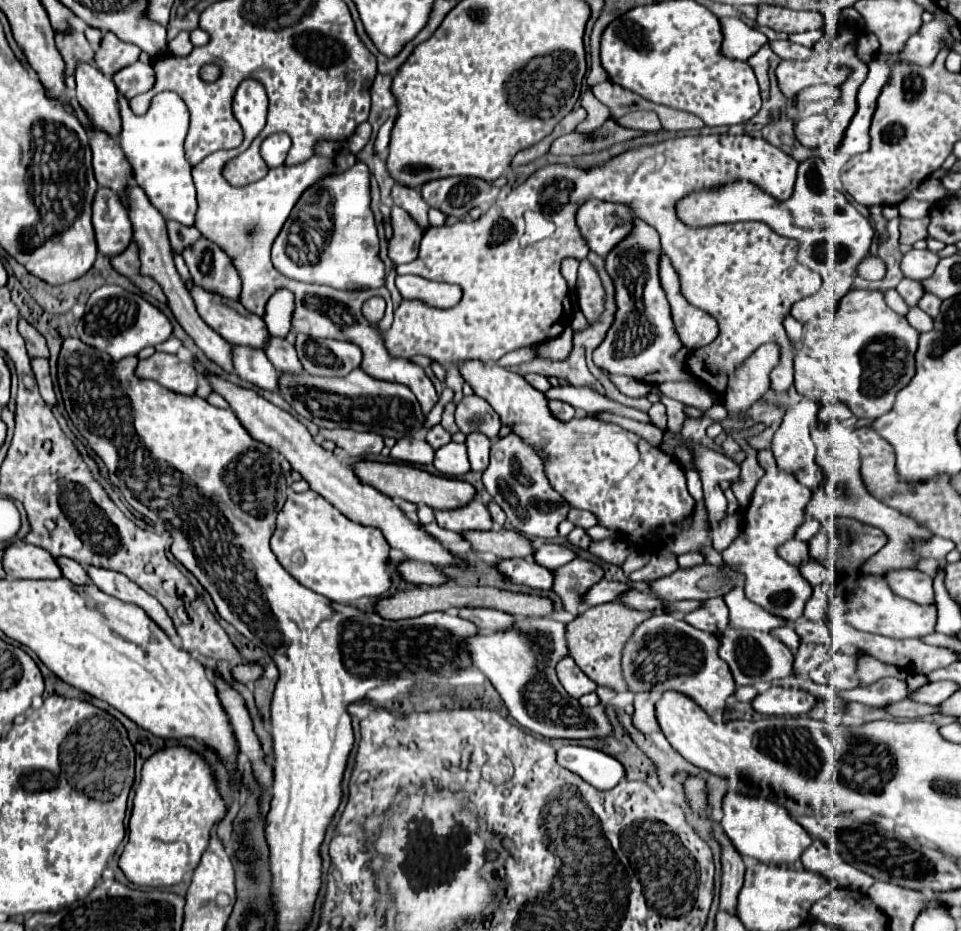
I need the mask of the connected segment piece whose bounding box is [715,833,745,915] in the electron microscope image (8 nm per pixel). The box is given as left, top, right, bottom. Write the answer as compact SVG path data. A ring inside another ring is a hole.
M715 833L715 839L721 843L723 849L723 885L721 885L721 909L729 911L731 915L737 915L737 897L741 891L743 875L745 875L745 865L741 855L735 851L735 847L729 845L727 837L721 837Z

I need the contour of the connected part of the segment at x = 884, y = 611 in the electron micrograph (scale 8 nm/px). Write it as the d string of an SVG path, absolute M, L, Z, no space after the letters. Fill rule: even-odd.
M843 575L835 581L835 593L831 595L831 605L839 609L849 625L859 631L889 635L893 639L907 639L907 637L923 637L933 633L935 629L935 609L933 605L919 605L905 597L895 595L883 575ZM885 623L885 625L875 625Z

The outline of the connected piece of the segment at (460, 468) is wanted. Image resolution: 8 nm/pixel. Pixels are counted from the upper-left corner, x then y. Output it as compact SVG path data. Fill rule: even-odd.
M447 443L435 451L435 461L433 465L437 467L439 473L457 477L465 475L469 471L469 461L467 461L467 449L463 443Z

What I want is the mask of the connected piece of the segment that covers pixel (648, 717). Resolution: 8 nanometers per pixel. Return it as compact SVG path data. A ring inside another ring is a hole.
M650 691L635 695L633 727L645 735L653 735L655 731L659 731L659 725L657 725L657 717L655 717L655 705L647 699L647 695L650 695Z

